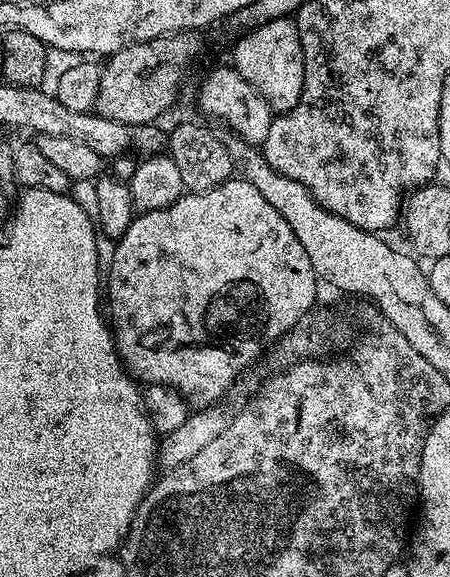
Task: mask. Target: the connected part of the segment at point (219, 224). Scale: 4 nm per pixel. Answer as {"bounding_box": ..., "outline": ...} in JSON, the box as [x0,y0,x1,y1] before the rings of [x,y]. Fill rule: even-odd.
{"bounding_box":[106,178,318,409],"outline":[[[233,178],[209,192],[185,191],[170,206],[162,210],[150,210],[133,215],[126,234],[115,241],[112,261],[106,264],[106,304],[112,307],[110,324],[116,338],[116,351],[120,354],[125,368],[137,381],[145,385],[164,384],[173,391],[181,394],[193,409],[211,408],[217,403],[219,396],[224,396],[232,388],[232,383],[244,372],[244,367],[267,346],[271,340],[283,341],[284,337],[305,319],[304,316],[312,308],[316,300],[316,284],[318,277],[314,266],[310,266],[310,258],[306,258],[306,250],[302,250],[302,242],[290,230],[286,218],[258,190],[252,183],[243,178]]]}

